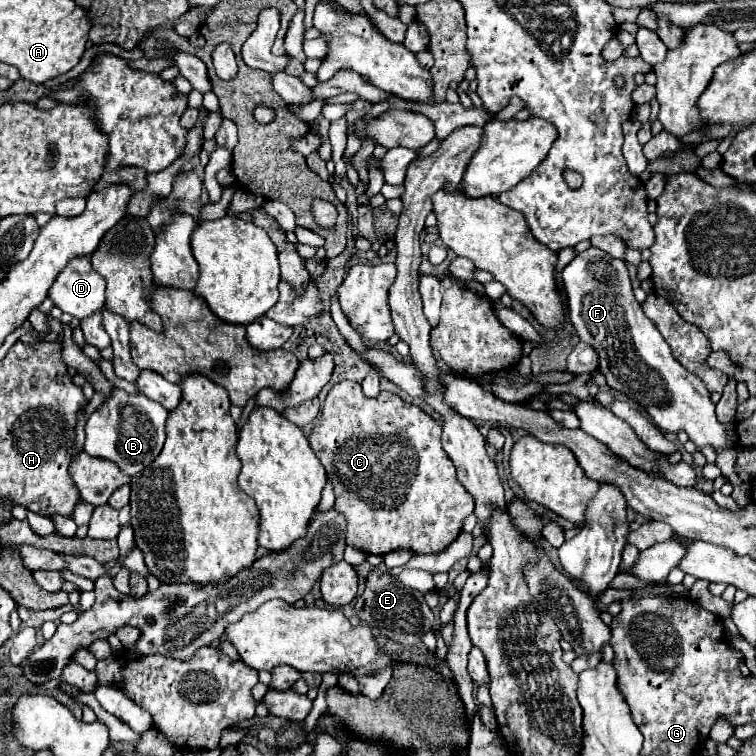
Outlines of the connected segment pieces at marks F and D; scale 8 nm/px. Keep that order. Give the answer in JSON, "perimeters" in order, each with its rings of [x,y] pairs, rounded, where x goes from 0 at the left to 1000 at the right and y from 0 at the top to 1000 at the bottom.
{"perimeters":[[[[779,328],[745,354],[742,368],[750,386],[753,423],[766,447],[792,468],[792,489],[803,500],[806,513],[845,532],[872,569],[893,574],[906,569],[922,593],[940,590],[951,595],[972,590],[972,561],[954,561],[948,556],[946,534],[940,532],[933,508],[890,474],[866,429],[856,423],[848,402],[837,392],[824,344],[808,341],[790,328]]],[[[115,339],[99,341],[81,357],[65,392],[83,413],[110,423],[139,402],[139,370],[120,354]]]]}

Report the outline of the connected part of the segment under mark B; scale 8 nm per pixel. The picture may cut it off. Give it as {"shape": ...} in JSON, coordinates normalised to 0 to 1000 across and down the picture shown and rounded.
{"shape":[[[152,513],[147,524],[139,526],[136,537],[115,553],[112,598],[118,603],[147,608],[160,619],[160,624],[165,624],[165,630],[176,630],[197,616],[213,598],[221,550],[224,545],[192,521],[168,521],[165,516]]]}

